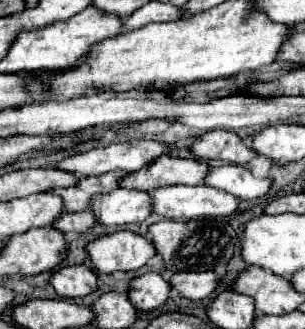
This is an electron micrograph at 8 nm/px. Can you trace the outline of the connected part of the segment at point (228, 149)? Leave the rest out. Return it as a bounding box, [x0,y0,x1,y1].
[190,131,258,165]

